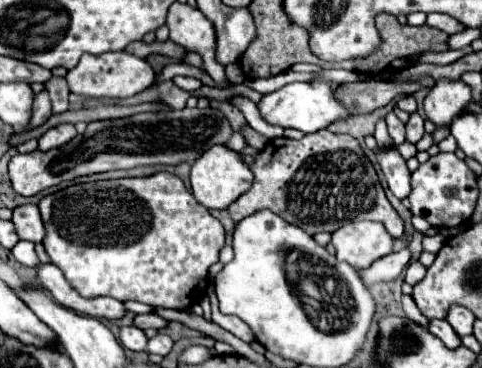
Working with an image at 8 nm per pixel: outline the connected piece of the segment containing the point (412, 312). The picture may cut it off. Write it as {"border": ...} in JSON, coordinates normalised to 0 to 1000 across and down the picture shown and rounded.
{"border":[[[834,802],[834,829],[838,829],[838,851],[842,851],[846,867],[855,867],[855,872],[880,883],[880,889],[888,883],[888,867],[876,861],[876,851],[867,845],[867,834],[859,829],[859,813],[851,802]]]}

